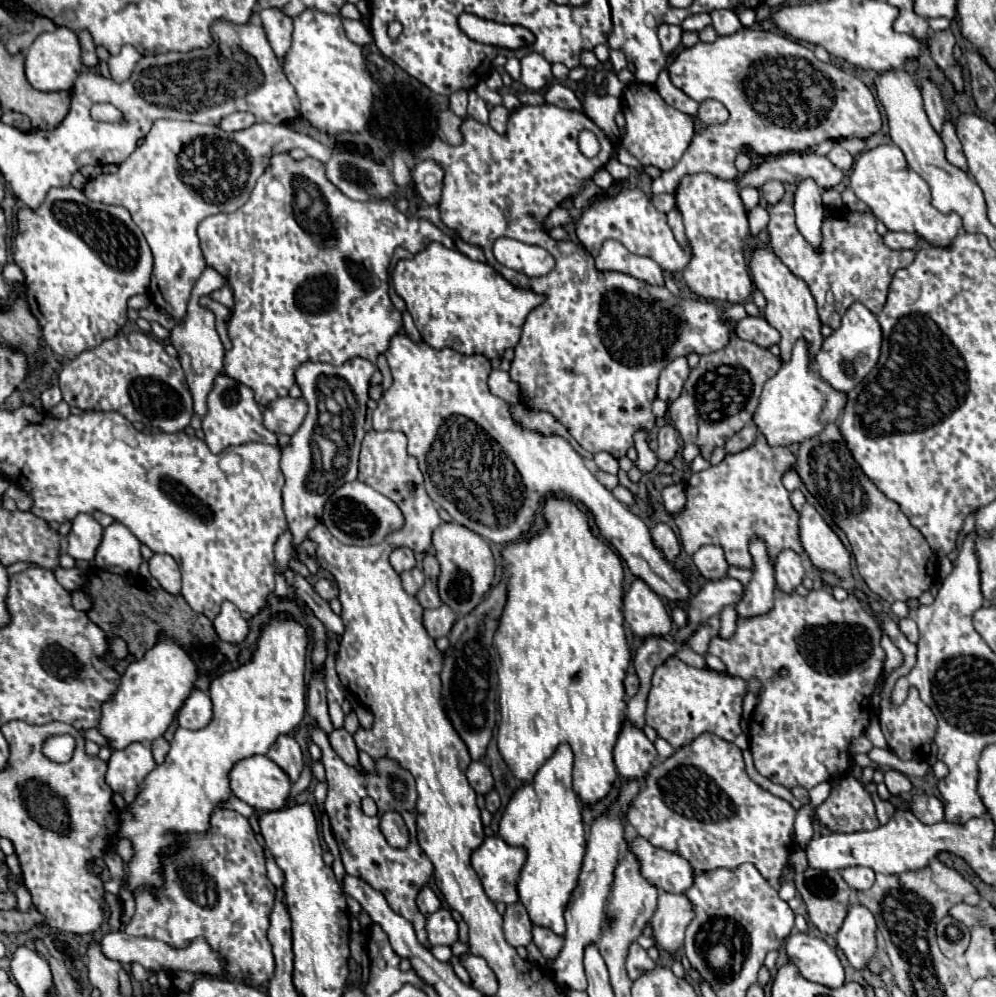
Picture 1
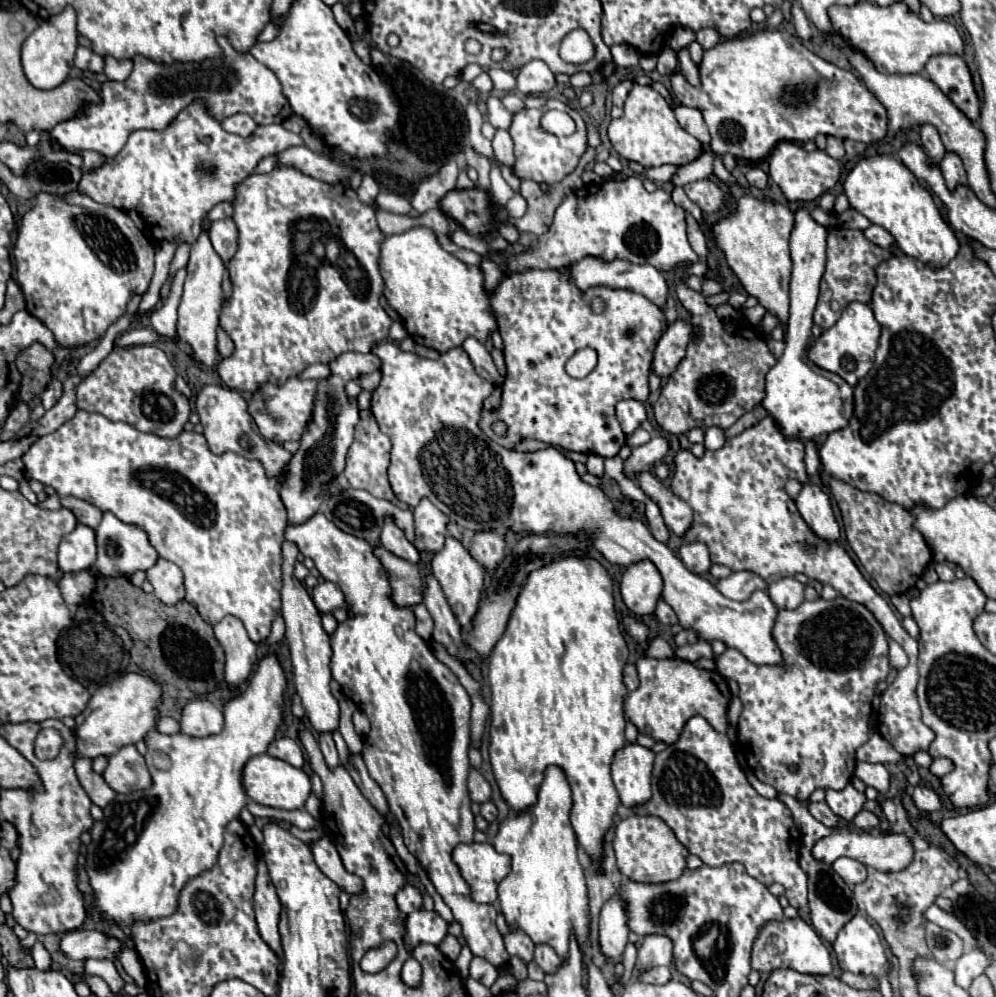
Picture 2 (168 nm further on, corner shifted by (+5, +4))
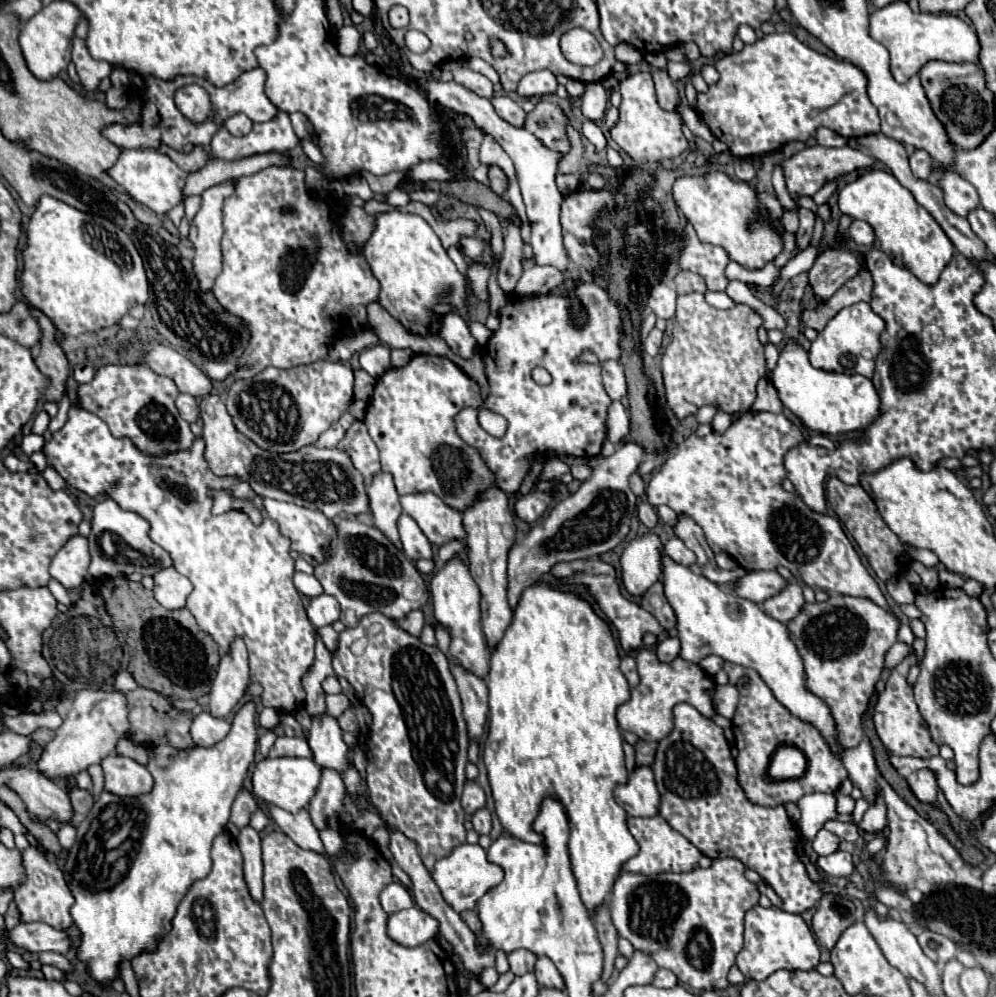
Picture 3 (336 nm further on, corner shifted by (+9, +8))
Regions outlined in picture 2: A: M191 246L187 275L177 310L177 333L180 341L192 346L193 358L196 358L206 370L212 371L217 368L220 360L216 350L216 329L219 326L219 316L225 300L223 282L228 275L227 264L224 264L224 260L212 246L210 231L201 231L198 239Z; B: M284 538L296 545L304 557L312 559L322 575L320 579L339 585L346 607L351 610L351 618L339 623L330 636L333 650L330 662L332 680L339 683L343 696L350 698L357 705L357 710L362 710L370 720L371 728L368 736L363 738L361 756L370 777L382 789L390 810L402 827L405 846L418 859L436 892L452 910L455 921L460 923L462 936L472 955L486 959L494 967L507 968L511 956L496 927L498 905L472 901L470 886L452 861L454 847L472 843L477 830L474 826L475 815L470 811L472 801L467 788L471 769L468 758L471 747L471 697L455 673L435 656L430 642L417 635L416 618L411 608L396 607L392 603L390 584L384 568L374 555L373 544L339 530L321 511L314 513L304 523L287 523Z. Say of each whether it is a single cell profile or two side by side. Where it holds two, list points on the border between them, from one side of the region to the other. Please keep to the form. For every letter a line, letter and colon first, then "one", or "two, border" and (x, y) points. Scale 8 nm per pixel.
A: one
B: one

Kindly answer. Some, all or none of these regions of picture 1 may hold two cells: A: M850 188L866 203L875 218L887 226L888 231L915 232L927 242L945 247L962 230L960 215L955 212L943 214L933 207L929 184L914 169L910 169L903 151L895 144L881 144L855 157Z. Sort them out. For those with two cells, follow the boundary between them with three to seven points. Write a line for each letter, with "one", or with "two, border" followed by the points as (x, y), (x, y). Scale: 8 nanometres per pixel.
A: one

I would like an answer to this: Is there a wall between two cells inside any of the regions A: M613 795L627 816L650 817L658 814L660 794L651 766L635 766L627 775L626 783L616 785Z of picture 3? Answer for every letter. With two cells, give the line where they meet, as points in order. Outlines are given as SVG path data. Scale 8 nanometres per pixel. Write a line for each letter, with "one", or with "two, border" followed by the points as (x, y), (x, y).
A: one

